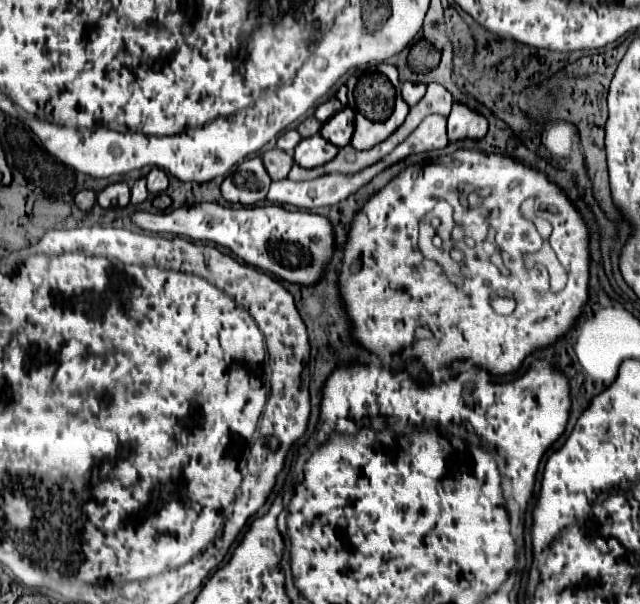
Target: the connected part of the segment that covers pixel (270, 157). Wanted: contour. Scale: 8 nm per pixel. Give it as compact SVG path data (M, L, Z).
M270 149L262 155L262 161L264 161L264 167L268 171L268 175L278 181L278 179L286 179L292 165L294 165L294 159L290 155L286 155L284 151L280 149Z

